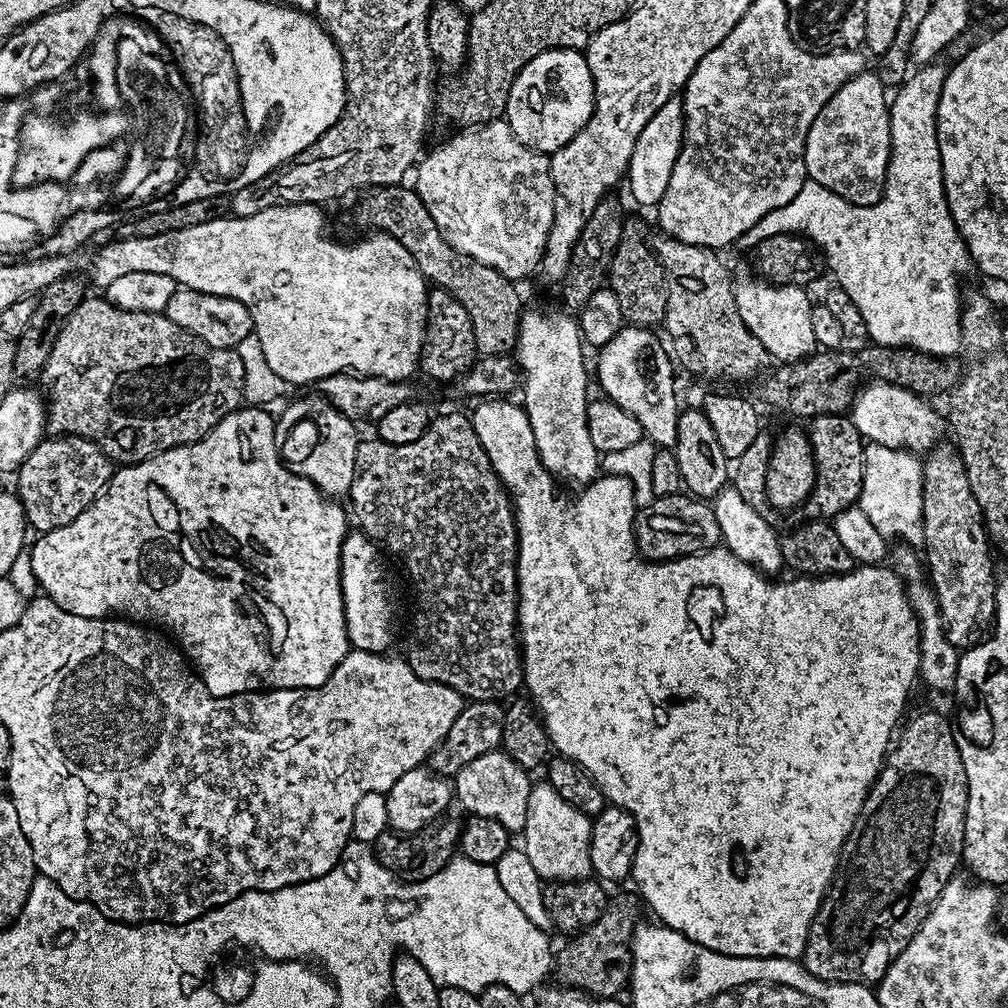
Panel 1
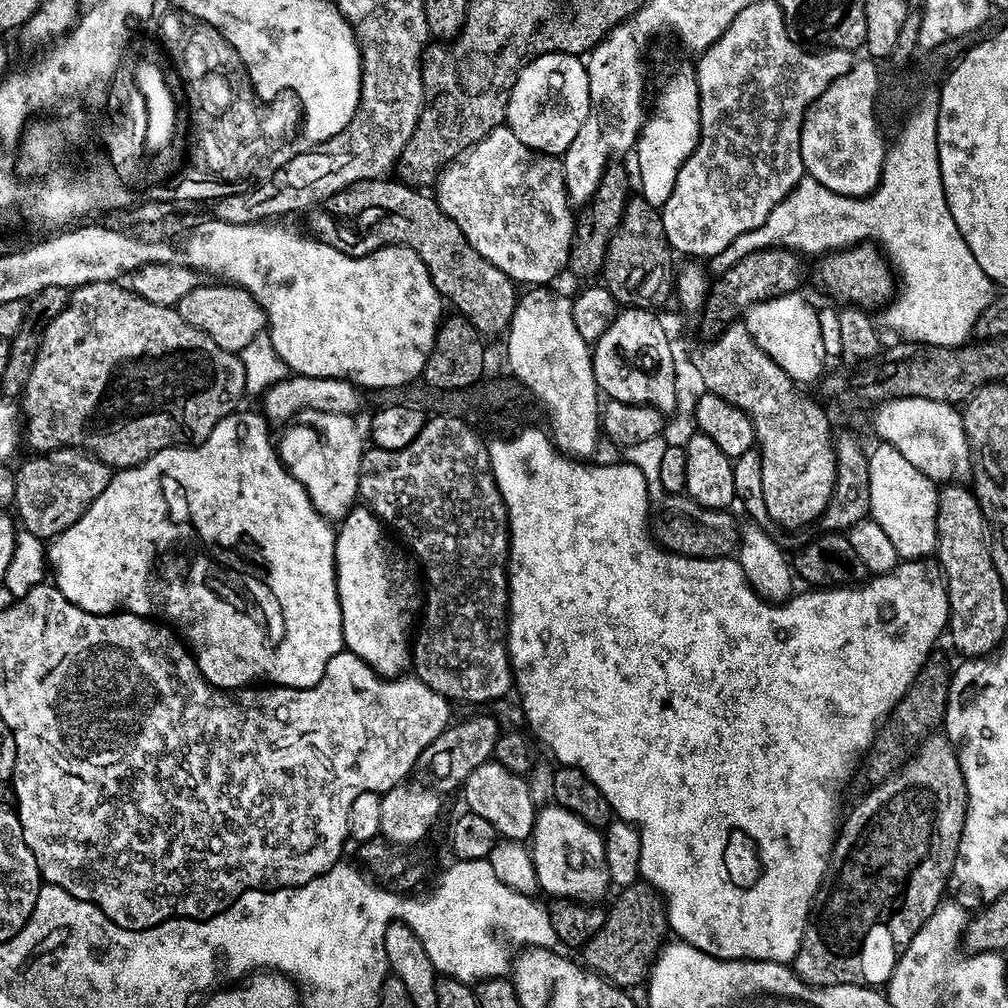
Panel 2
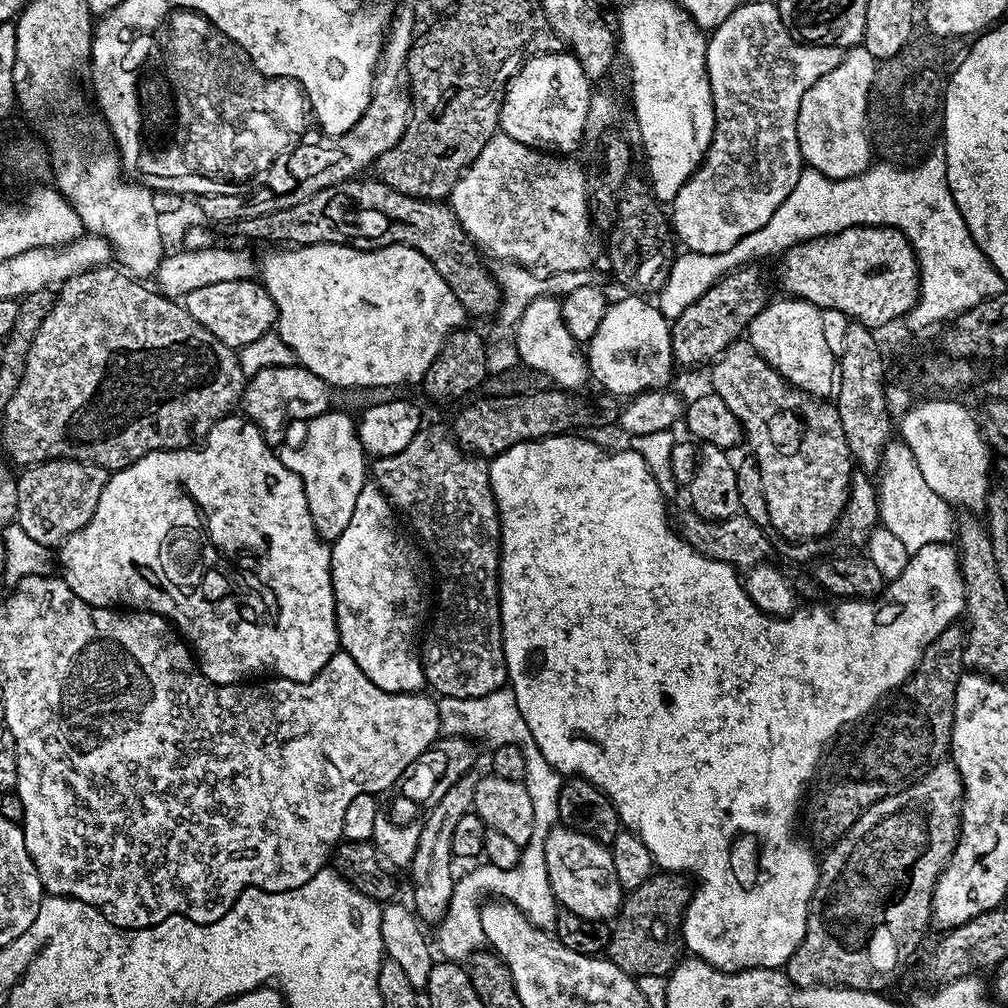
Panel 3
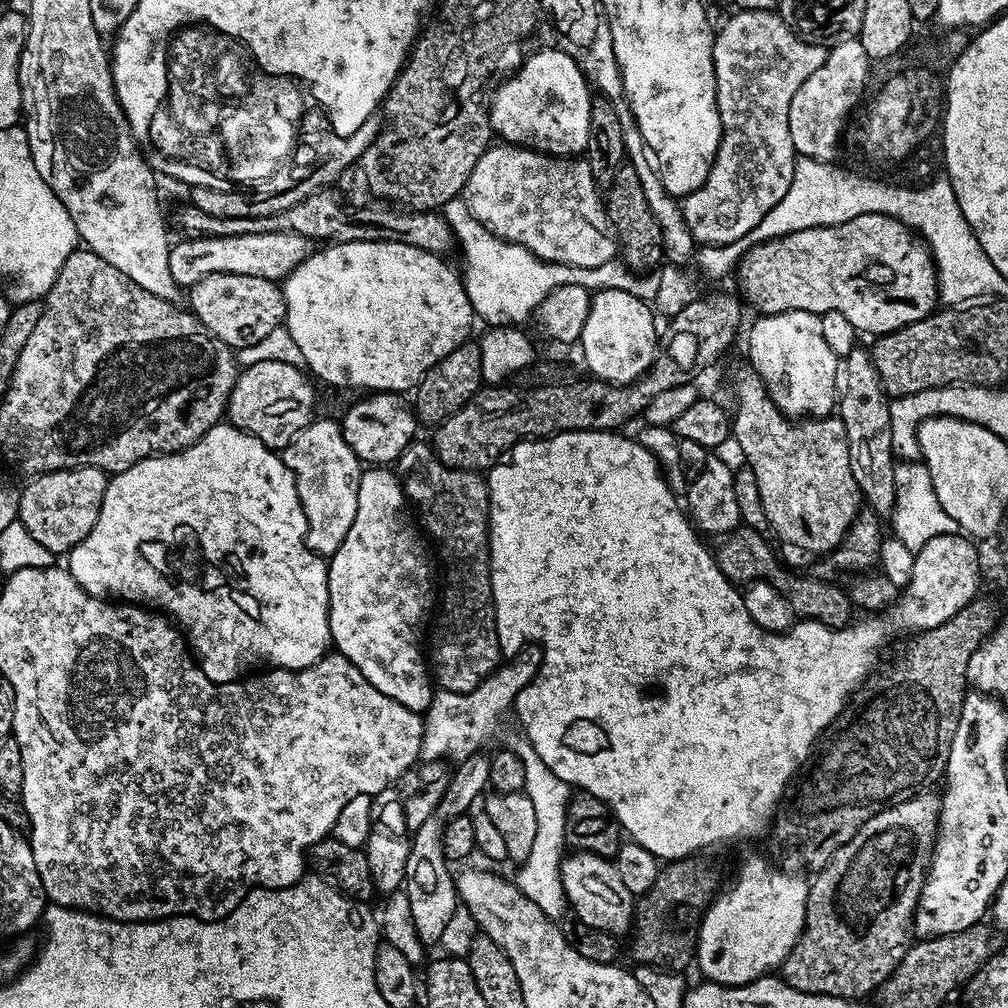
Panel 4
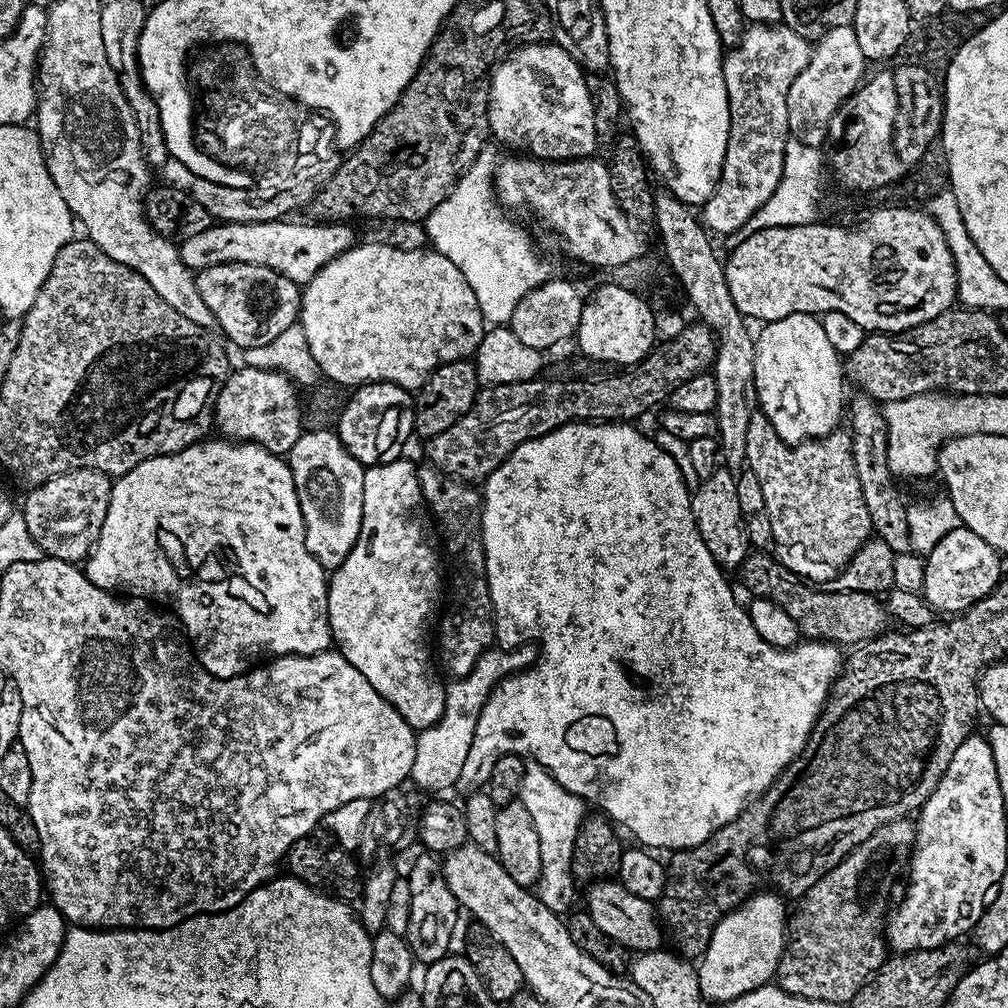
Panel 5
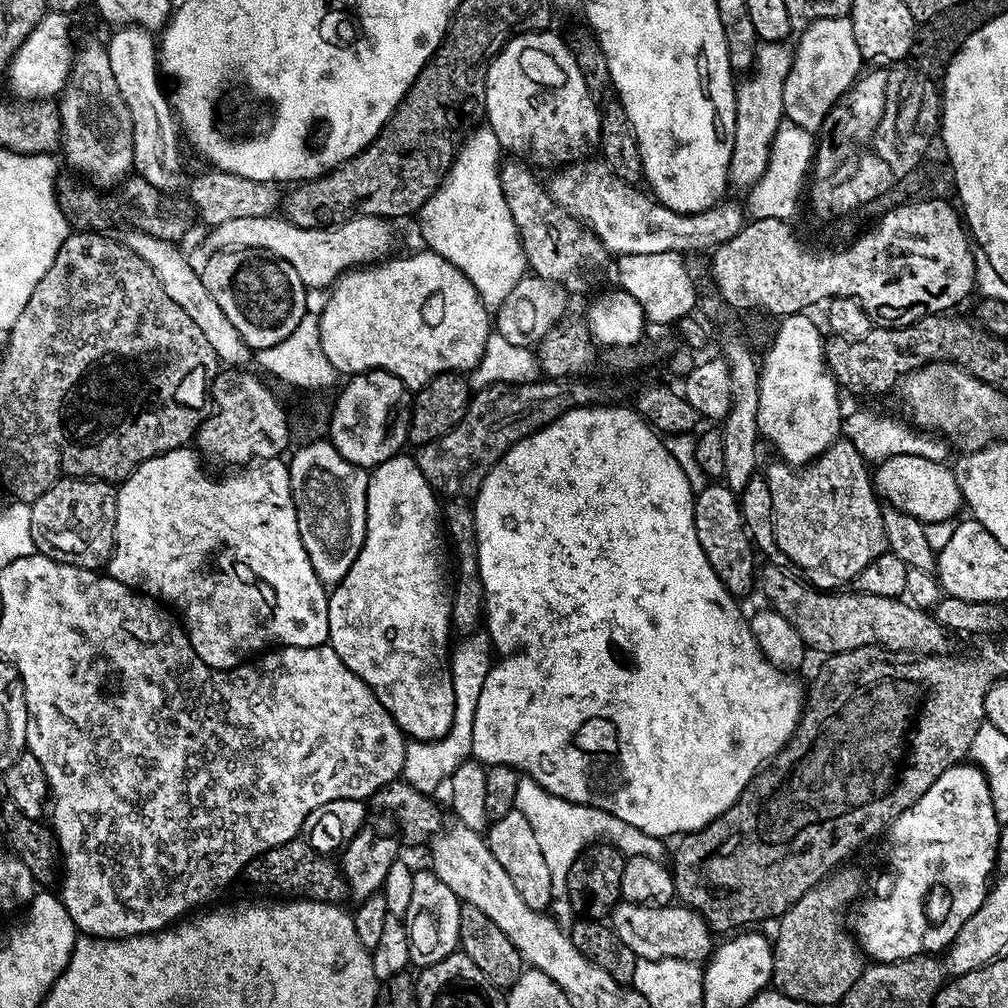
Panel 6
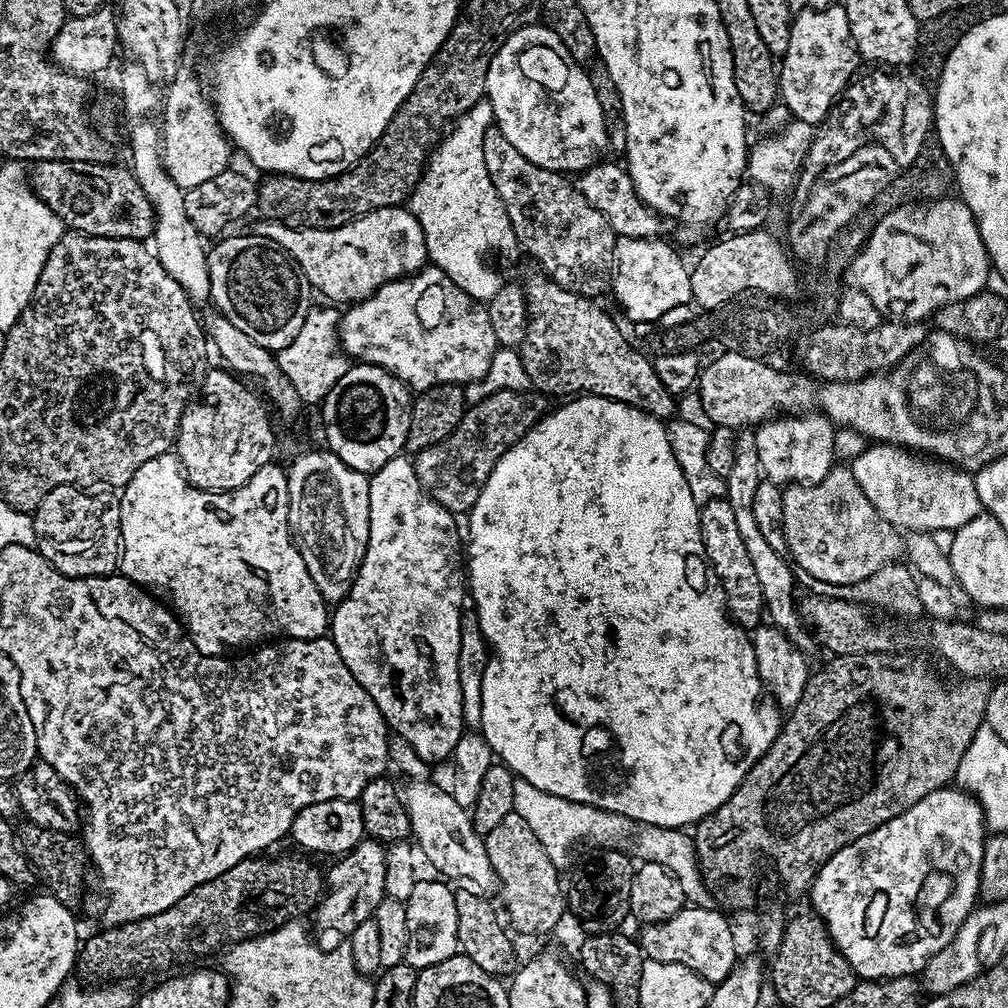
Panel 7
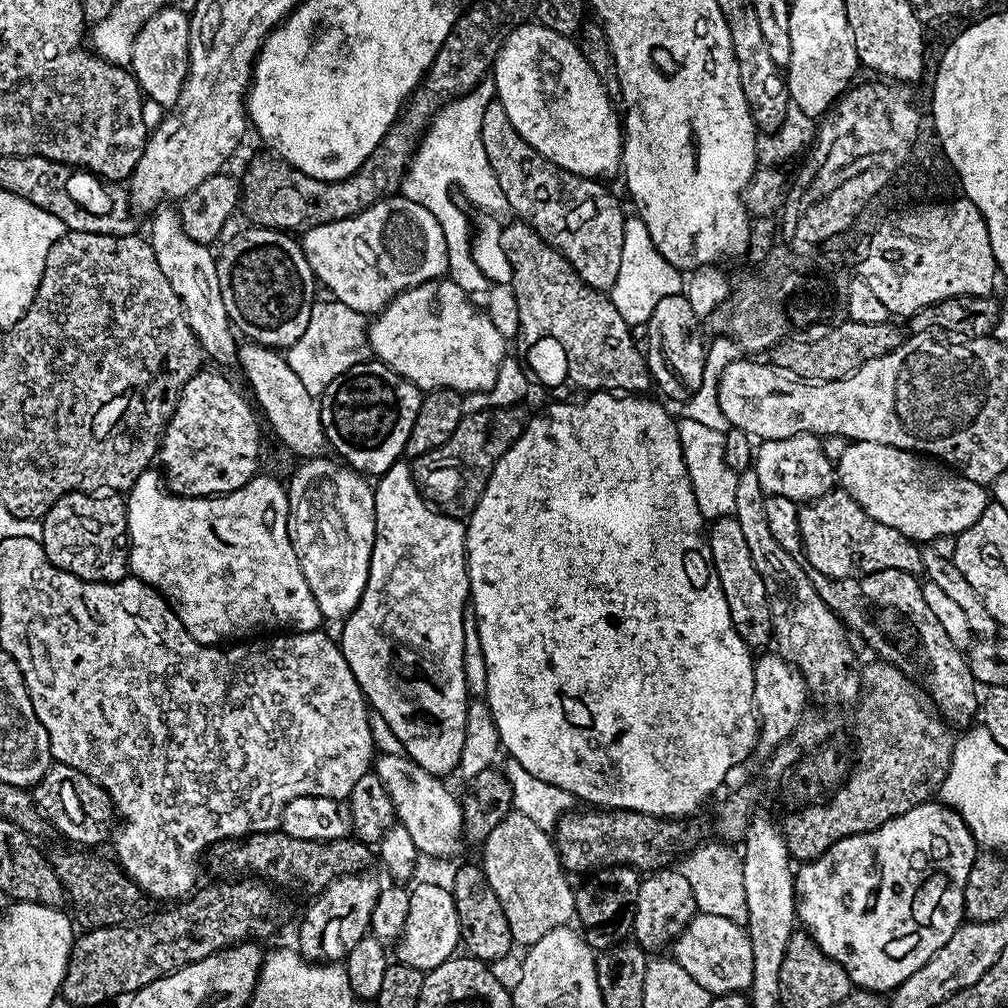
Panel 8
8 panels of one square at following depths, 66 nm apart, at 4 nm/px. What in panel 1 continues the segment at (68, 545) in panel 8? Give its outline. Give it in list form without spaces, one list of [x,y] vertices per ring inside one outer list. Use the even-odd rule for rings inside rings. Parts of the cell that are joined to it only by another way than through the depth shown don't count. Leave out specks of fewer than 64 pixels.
[[[52,436],[40,441],[14,473],[14,491],[24,507],[29,529],[43,534],[66,526],[89,508],[112,481],[114,462],[94,442],[77,436]]]

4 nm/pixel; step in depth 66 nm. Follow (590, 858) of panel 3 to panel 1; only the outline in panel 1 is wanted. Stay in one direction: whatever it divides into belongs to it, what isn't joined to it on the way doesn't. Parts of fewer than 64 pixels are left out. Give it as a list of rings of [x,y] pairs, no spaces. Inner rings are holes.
[[[547,782],[533,783],[526,806],[526,826],[522,833],[522,847],[526,858],[538,870],[541,881],[586,880],[593,875],[590,862],[590,834],[592,820],[582,810],[574,810],[558,790]]]

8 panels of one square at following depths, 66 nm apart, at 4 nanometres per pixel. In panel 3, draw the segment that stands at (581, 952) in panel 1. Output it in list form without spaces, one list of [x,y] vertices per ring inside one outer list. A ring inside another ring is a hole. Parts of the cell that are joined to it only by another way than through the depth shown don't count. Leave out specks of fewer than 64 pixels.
[[[654,874],[649,880],[642,882],[642,886],[625,895],[624,903],[620,905],[620,913],[614,917],[614,923],[611,925],[606,949],[607,959],[611,960],[614,966],[618,966],[626,975],[633,978],[644,975],[667,977],[668,973],[680,963],[682,917],[694,891],[693,885],[690,886],[687,882],[689,883],[680,874]]]

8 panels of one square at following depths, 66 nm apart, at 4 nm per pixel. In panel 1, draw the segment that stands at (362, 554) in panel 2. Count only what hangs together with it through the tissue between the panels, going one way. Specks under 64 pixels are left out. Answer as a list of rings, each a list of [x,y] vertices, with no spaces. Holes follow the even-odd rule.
[[[349,531],[340,551],[340,589],[349,645],[384,654],[392,644],[392,592],[388,589],[388,568],[380,561],[380,556],[382,549],[375,540],[365,532]]]

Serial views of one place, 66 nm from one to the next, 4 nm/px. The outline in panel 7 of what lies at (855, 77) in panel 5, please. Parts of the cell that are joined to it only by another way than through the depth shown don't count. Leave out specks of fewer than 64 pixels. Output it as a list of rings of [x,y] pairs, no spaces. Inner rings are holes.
[[[834,2],[829,8],[803,8],[793,15],[790,46],[778,64],[779,99],[795,119],[813,126],[823,124],[828,111],[853,79],[856,60],[858,53],[843,3]]]

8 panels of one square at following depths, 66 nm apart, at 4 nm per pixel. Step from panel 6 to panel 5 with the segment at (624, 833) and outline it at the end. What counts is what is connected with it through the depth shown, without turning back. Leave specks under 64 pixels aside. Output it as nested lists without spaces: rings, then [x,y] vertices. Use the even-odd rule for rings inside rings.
[[[528,760],[527,766],[522,799],[526,810],[530,810],[530,818],[534,818],[534,826],[538,830],[538,842],[542,846],[542,870],[538,881],[538,895],[551,912],[564,914],[573,907],[571,904],[576,900],[577,885],[572,874],[572,851],[580,833],[580,825],[586,819],[586,811],[584,812],[586,804],[579,796],[570,794],[570,790],[560,785],[536,760]]]

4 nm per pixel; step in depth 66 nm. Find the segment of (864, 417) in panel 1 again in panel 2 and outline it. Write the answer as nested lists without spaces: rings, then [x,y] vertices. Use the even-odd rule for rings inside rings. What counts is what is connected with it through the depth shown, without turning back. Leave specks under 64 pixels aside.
[[[898,397],[885,400],[875,410],[872,424],[880,435],[879,439],[898,450],[929,479],[964,482],[971,477],[972,448],[964,433],[964,418],[959,407],[927,398]]]

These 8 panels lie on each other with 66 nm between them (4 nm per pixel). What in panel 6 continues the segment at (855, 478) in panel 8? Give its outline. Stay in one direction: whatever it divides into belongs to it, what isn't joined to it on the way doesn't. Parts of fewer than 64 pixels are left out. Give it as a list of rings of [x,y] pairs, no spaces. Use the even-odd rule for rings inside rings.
[[[892,456],[879,461],[874,468],[874,487],[885,505],[923,520],[925,525],[952,520],[964,504],[955,471],[947,463],[921,456]]]

